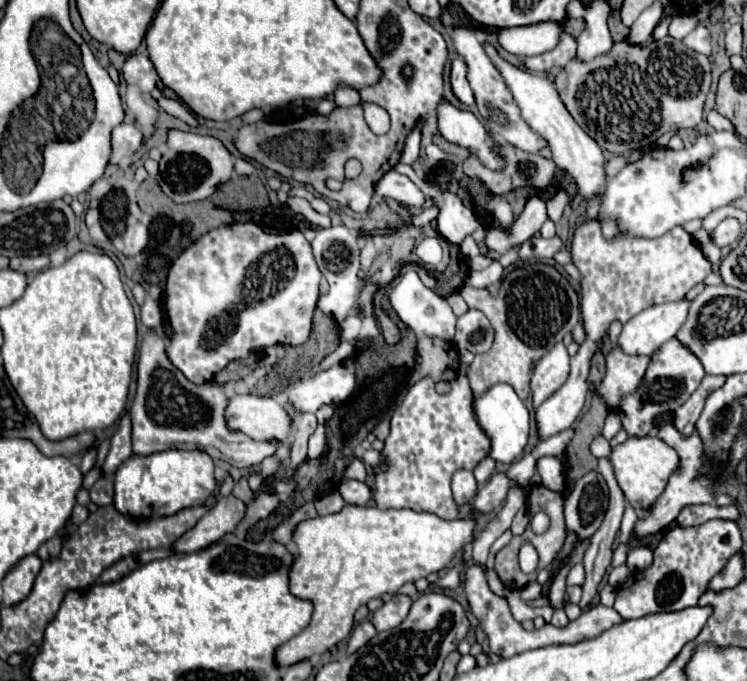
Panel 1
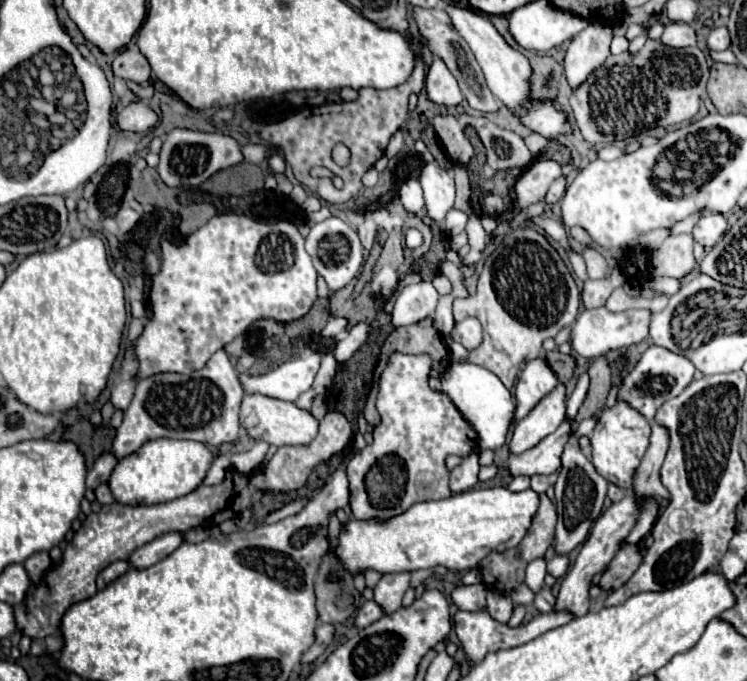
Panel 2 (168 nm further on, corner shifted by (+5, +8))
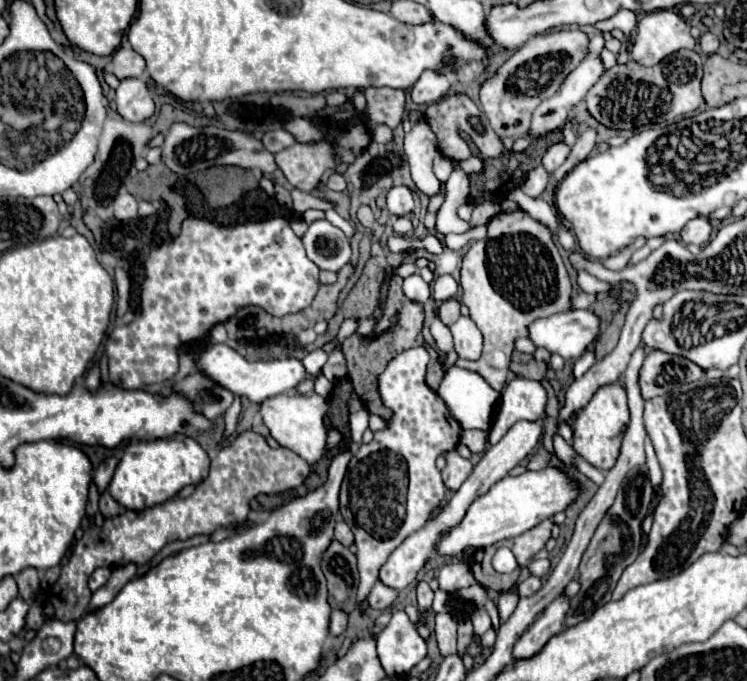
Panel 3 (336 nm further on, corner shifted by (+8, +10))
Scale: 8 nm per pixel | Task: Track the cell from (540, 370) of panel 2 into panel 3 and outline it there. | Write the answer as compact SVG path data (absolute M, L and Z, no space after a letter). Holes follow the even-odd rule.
M522 376L512 378L500 394L496 416L488 432L488 444L496 444L516 422L534 422L544 414L546 390L540 382Z

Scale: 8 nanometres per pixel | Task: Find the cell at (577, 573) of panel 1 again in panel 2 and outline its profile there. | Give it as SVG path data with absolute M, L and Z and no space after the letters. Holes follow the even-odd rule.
M553 556L549 562L547 562L547 572L553 574L555 578L563 578L569 570L569 558L567 556Z

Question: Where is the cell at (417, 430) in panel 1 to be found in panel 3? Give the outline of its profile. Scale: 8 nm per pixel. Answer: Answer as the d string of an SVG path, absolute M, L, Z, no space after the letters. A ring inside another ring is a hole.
M419 346L398 354L396 358L392 358L388 362L378 384L380 384L380 396L382 396L384 404L394 412L394 416L386 430L374 432L372 442L362 444L358 454L352 456L348 474L342 482L340 514L344 516L346 524L350 526L352 534L356 538L356 548L358 548L356 556L358 556L360 584L358 584L358 592L356 592L356 606L366 602L368 592L372 590L372 584L378 580L378 572L380 572L382 564L388 560L390 552L396 546L400 546L402 540L408 538L412 532L420 530L428 522L432 512L444 502L446 488L440 478L440 470L436 468L436 458L458 446L460 424L452 418L444 400L436 392L432 392L424 382L424 374L426 374L429 360L430 356L426 352L426 347ZM402 498L406 502L406 518L404 520L400 520L400 500Z

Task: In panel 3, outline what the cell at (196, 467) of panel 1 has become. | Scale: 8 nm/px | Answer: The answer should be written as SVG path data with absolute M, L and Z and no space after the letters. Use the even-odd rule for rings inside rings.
M184 434L150 442L130 442L118 460L108 492L124 508L152 508L152 504L172 500L184 486L200 484L208 476L208 466L210 460L204 448Z

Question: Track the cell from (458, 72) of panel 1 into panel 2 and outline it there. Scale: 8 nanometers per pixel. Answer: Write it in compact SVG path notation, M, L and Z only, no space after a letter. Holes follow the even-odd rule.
M435 58L433 64L429 66L425 88L429 98L435 104L457 106L463 100L463 94L459 90L459 84L455 82L455 76L447 70L447 66L443 66L441 58Z

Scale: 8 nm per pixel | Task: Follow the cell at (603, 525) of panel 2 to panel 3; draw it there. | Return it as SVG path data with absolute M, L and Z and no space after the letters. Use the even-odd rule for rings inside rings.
M558 596L546 610L544 614L524 632L524 636L516 642L514 646L514 660L526 660L536 656L536 652L540 652L540 648L544 648L544 644L548 644L548 640L556 634L562 632L562 622L564 616L568 612L570 600L566 596Z

